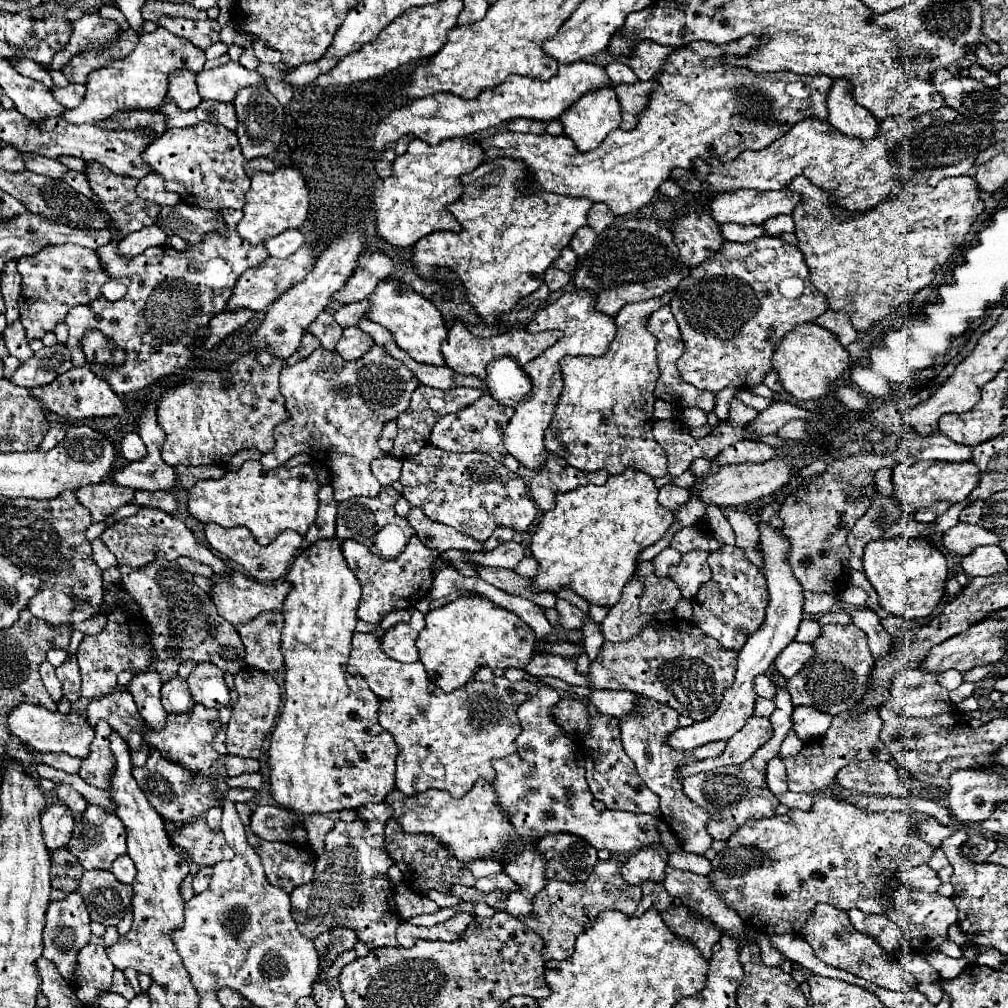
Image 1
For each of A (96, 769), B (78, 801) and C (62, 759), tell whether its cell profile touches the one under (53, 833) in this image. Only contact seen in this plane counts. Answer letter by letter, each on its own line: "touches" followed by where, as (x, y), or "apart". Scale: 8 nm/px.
A: apart
B: touches (68, 809)
C: apart

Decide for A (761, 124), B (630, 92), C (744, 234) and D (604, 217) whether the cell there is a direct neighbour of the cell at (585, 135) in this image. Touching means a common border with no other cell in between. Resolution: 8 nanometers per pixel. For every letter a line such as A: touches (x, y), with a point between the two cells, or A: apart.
A: touches (591, 149)
B: touches (617, 104)
C: apart
D: apart

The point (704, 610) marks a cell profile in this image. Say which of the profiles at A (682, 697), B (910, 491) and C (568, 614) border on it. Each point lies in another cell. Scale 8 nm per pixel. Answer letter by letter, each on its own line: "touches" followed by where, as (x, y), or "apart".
A: touches (713, 637)
B: apart
C: apart

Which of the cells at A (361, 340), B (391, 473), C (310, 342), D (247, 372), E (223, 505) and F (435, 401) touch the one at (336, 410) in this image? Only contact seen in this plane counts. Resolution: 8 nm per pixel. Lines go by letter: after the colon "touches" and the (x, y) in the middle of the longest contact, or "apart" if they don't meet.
A: touches (353, 359)
B: touches (371, 469)
C: touches (302, 359)
D: touches (285, 411)
E: touches (269, 467)
F: touches (409, 403)

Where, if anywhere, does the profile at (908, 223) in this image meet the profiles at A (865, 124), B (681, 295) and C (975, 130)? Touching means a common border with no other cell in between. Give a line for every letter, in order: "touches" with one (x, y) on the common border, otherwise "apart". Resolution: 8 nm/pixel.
A: apart
B: touches (809, 277)
C: touches (814, 185)

